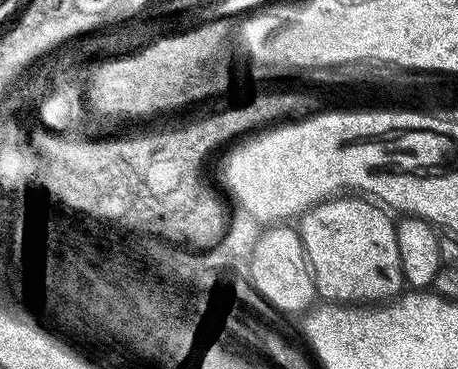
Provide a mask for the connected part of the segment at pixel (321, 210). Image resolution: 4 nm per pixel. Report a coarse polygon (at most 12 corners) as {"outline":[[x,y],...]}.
{"outline":[[335,195],[296,228],[317,296],[385,303],[403,292],[395,222]]}

